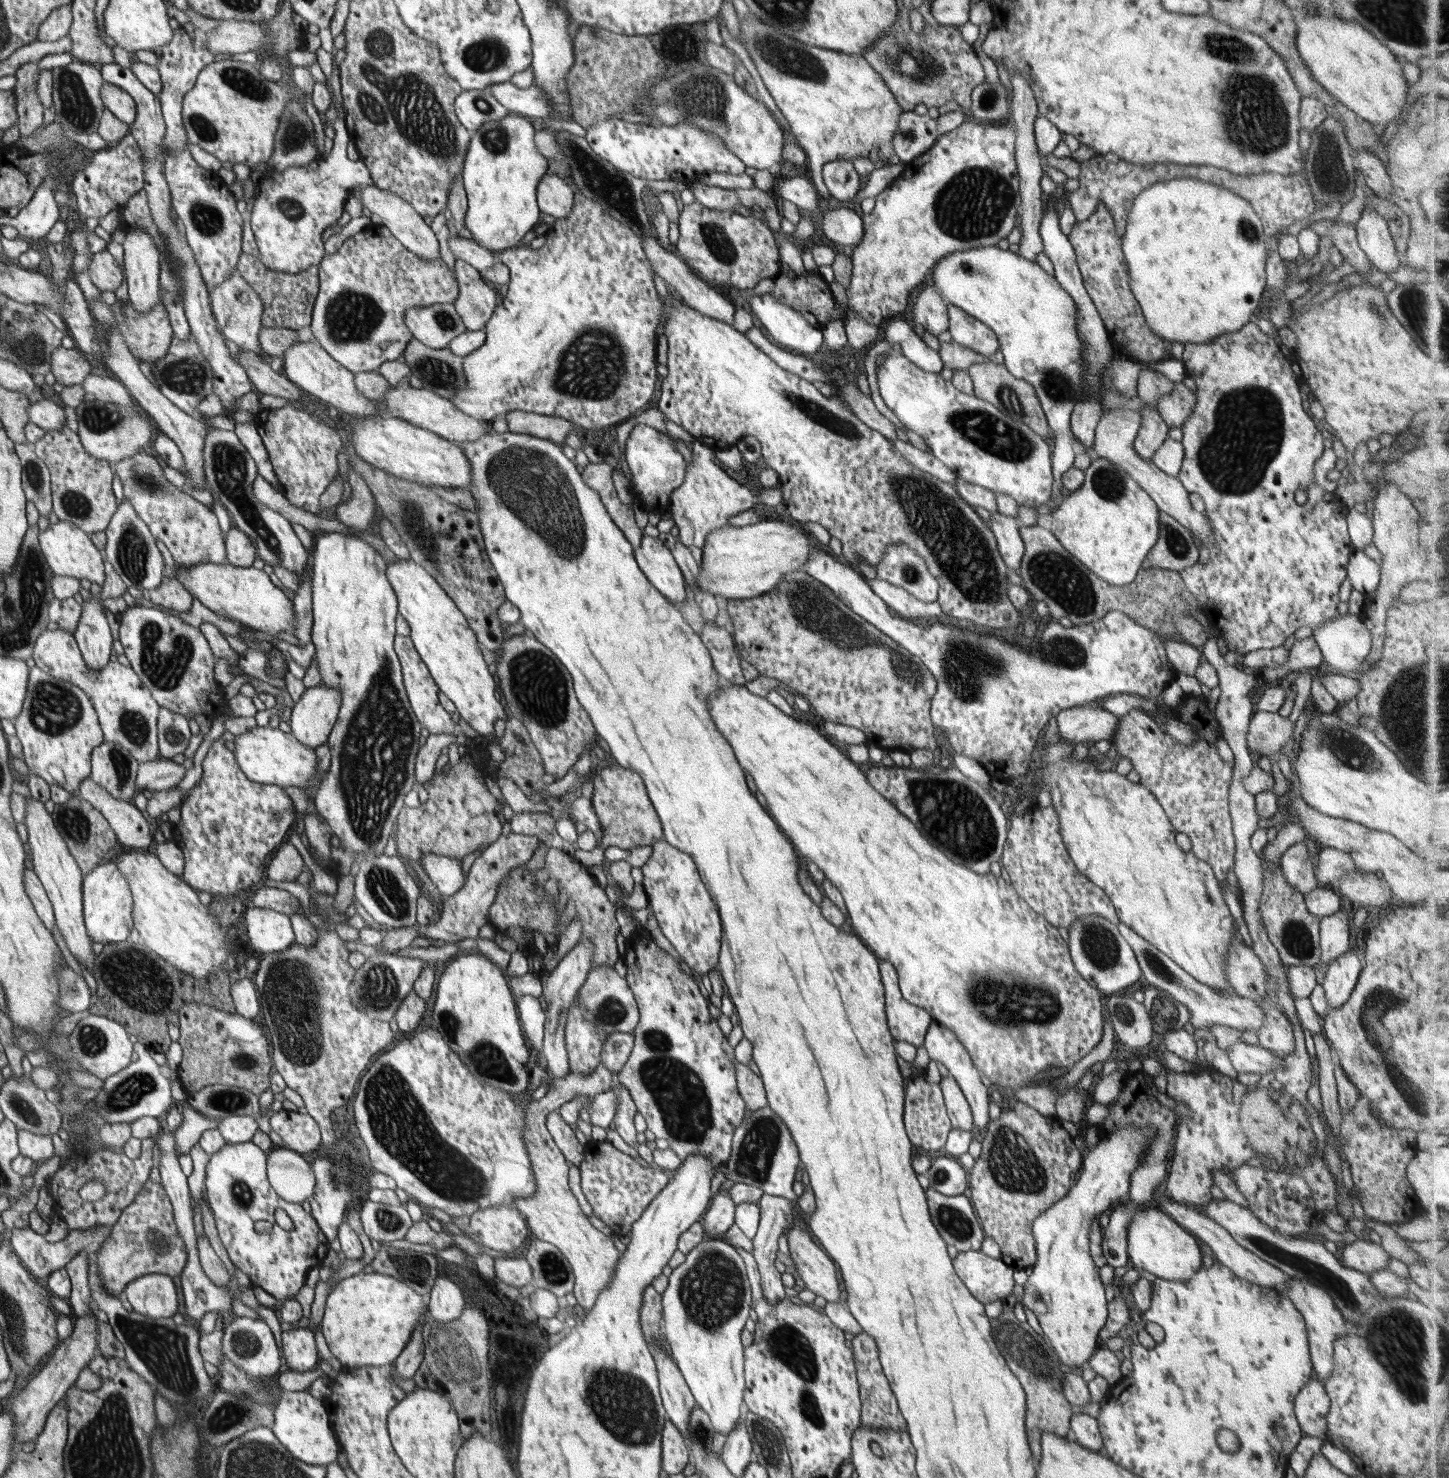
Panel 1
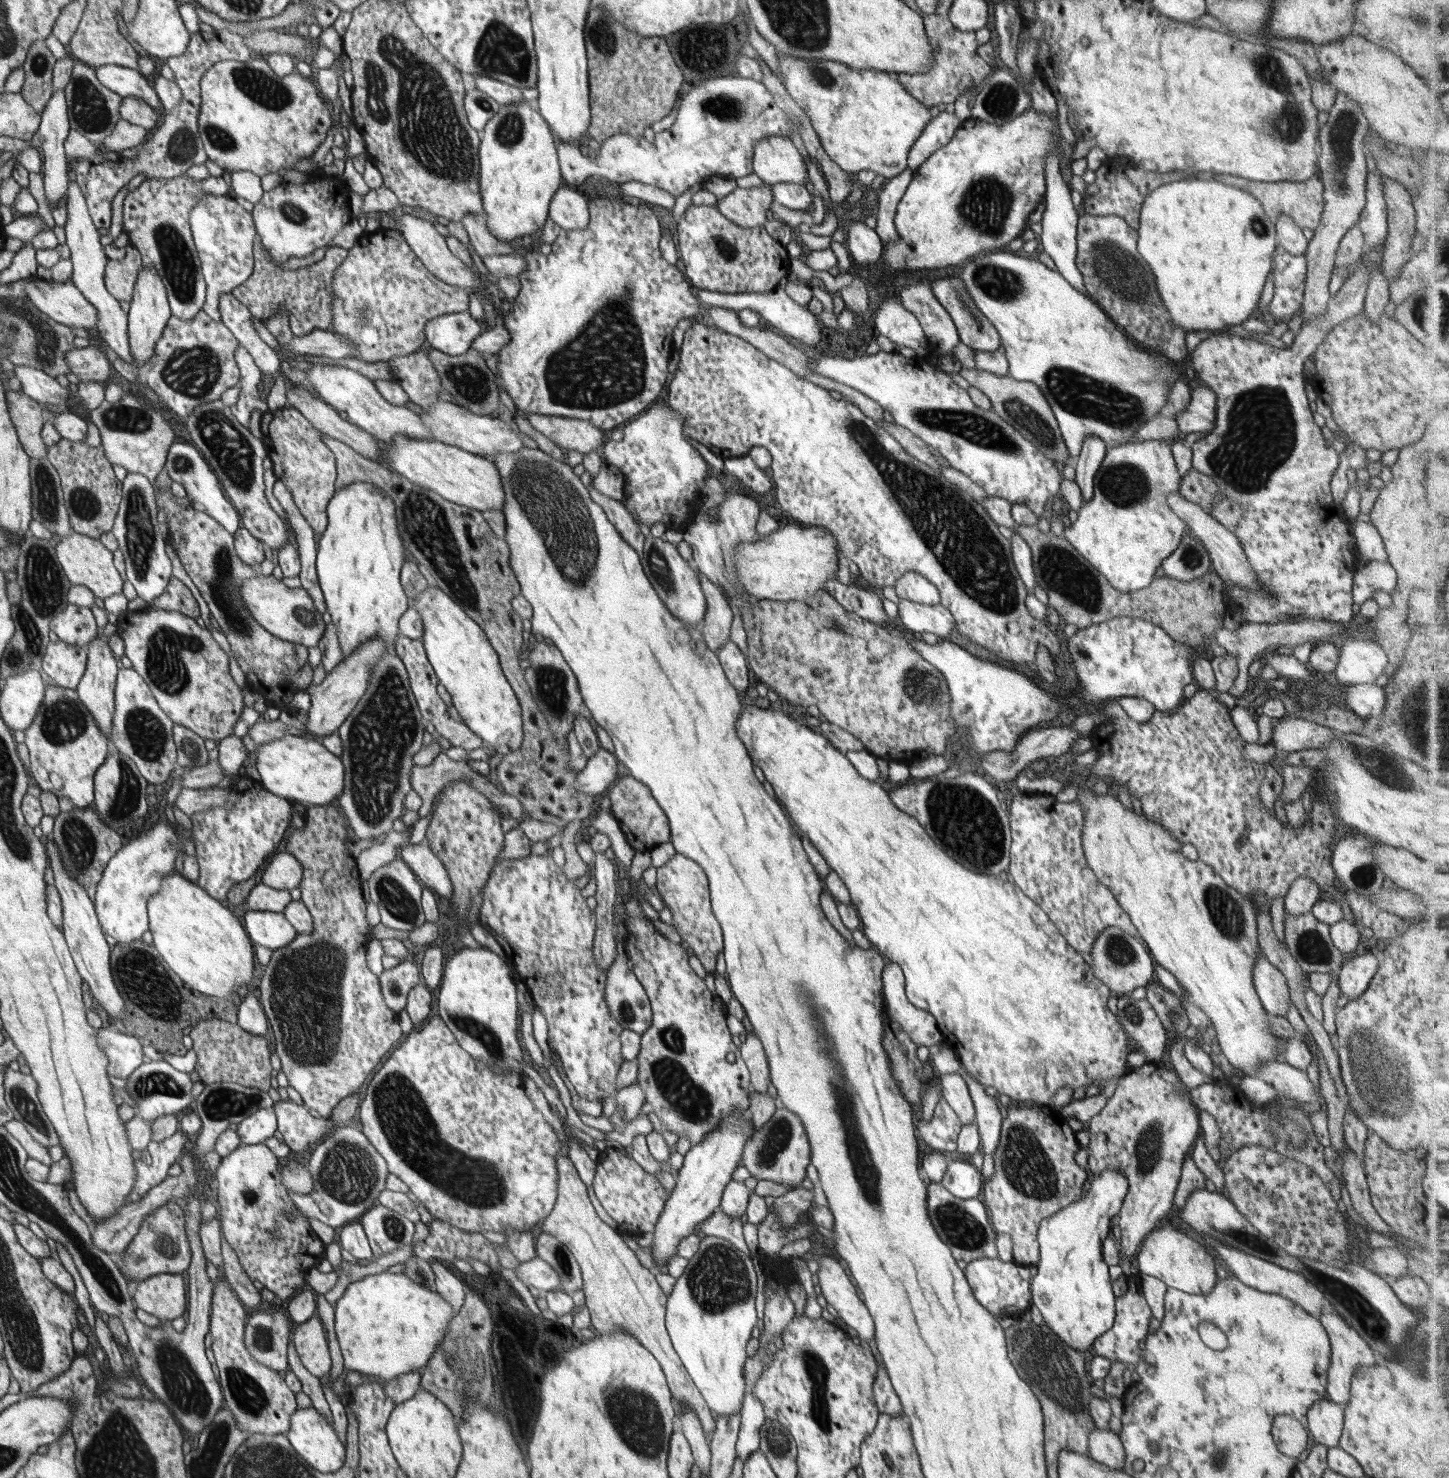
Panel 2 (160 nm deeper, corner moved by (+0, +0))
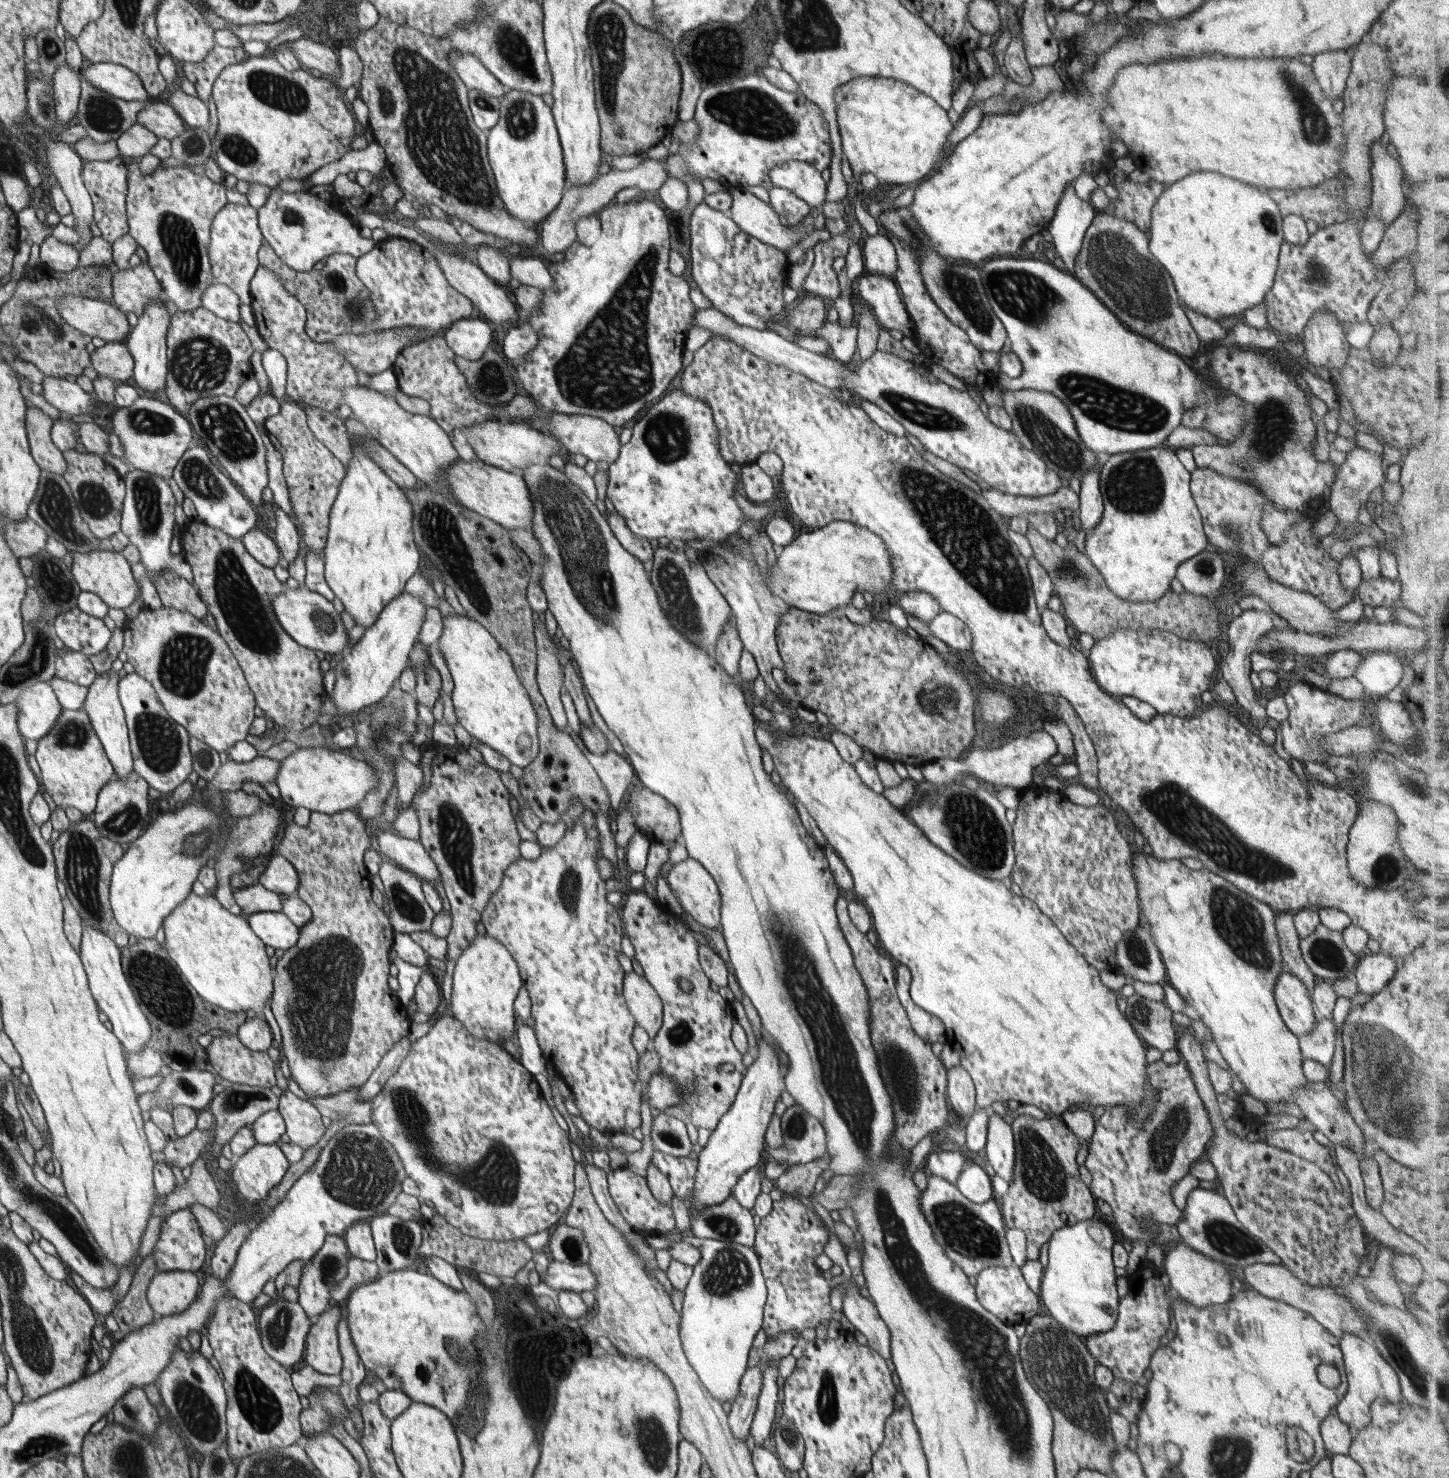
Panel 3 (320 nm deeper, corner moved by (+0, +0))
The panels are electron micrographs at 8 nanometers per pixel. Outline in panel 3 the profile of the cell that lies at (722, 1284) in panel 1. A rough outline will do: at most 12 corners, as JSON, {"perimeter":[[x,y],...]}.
{"perimeter":[[700,1239],[681,1341],[706,1390],[733,1402],[763,1325],[752,1247]]}

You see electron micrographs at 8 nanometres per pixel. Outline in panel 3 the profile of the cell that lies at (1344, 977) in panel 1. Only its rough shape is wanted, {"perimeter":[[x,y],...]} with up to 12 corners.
{"perimeter":[[1384,952],[1360,955],[1354,976],[1364,994],[1374,995],[1396,974]]}

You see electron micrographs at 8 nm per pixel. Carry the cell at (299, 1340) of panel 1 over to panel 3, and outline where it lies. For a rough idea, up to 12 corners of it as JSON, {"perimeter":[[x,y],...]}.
{"perimeter":[[342,1310],[323,1312],[310,1329],[306,1361],[341,1374],[337,1326]]}

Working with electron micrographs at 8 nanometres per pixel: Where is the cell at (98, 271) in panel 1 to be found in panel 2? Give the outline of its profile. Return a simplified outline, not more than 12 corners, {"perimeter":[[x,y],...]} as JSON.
{"perimeter":[[132,244],[122,260],[108,260],[107,292],[118,301],[132,301],[143,263]]}

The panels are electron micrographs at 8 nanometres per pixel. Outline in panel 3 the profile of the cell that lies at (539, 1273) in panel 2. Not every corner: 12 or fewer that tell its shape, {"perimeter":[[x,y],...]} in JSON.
{"perimeter":[[552,1260],[540,1282],[555,1291],[596,1289],[587,1265]]}

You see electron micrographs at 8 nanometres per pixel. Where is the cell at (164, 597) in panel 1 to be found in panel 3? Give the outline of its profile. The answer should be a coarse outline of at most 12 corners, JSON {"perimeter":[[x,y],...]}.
{"perimeter":[[178,573],[153,578],[166,608],[205,618],[208,604]]}

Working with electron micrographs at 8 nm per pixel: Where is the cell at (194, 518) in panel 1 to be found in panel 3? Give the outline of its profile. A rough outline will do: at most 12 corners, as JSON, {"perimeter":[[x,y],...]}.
{"perimeter":[[194,517],[178,553],[276,729],[322,713],[320,658],[274,570]]}

